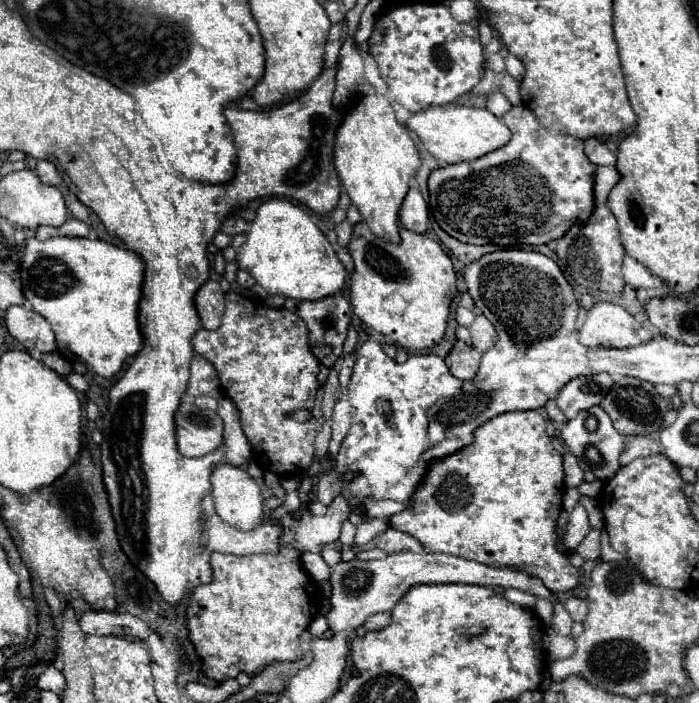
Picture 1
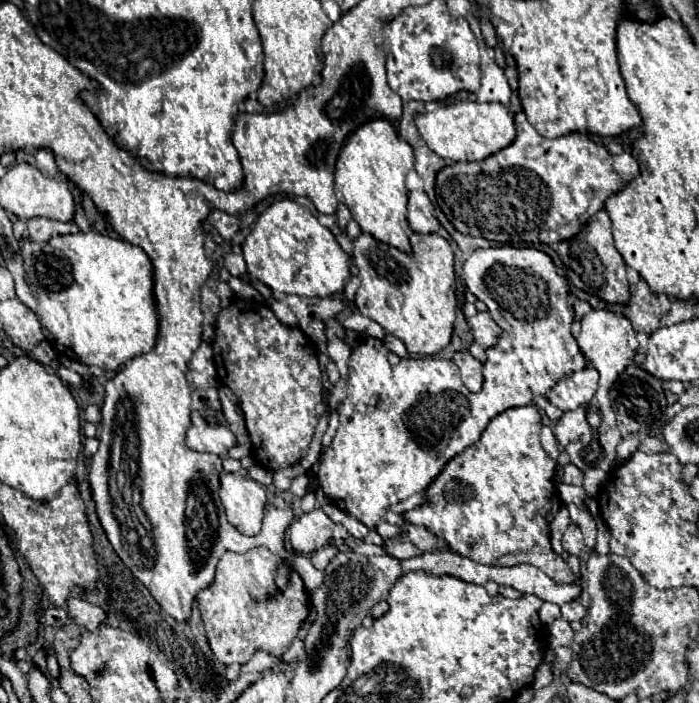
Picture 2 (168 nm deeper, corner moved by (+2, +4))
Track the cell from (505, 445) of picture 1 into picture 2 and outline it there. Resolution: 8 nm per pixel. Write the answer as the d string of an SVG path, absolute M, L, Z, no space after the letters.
M535 405L491 419L481 439L445 465L427 487L427 503L407 511L405 521L429 529L445 547L477 563L491 565L503 555L523 553L553 581L571 583L573 571L553 553L549 541L549 523L563 501L557 491L557 461L539 445L539 429L541 415Z

